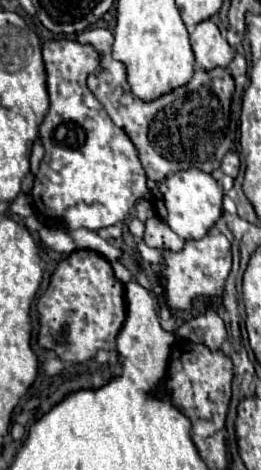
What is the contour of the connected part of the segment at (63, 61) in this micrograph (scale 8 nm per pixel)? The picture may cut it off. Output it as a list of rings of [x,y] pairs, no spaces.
[[[50,40],[42,46],[42,58],[46,68],[46,88],[50,98],[48,114],[40,126],[40,138],[46,148],[46,156],[40,162],[40,170],[36,174],[32,186],[34,208],[40,208],[40,214],[50,220],[58,220],[64,230],[86,228],[98,232],[100,228],[124,222],[130,214],[130,208],[148,192],[146,174],[138,160],[138,152],[130,138],[120,130],[100,106],[98,98],[88,90],[86,78],[90,72],[100,70],[98,52],[76,40]]]

